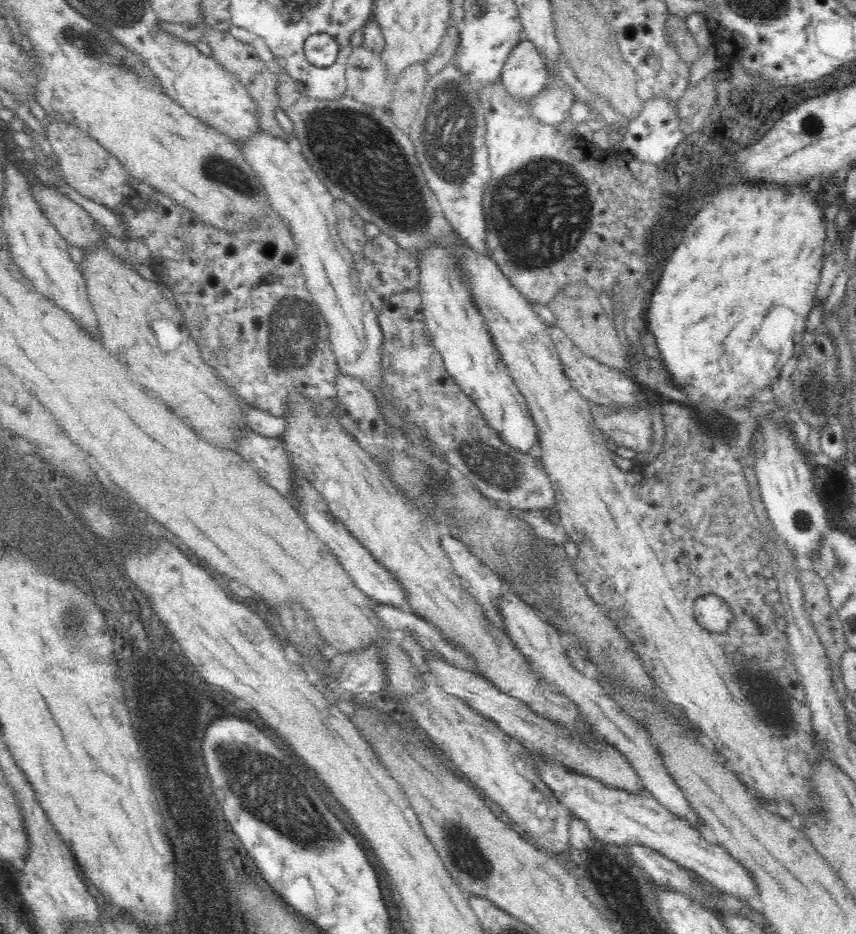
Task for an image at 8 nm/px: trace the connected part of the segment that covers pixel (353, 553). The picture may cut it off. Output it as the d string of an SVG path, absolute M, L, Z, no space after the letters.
M297 471L298 480L298 495L302 497L302 510L300 510L304 523L307 524L312 532L320 537L323 543L326 543L328 547L334 551L334 554L342 563L348 576L353 580L353 583L368 597L372 597L375 601L395 606L396 608L406 609L412 612L414 615L422 617L426 620L426 616L419 614L419 611L414 610L412 607L412 601L410 598L410 591L404 587L403 582L400 581L396 574L392 573L390 569L379 558L376 558L375 554L364 546L352 534L352 531L348 529L344 522L338 520L335 514L332 513L326 499L322 498L313 486L310 486L302 477L302 474Z

